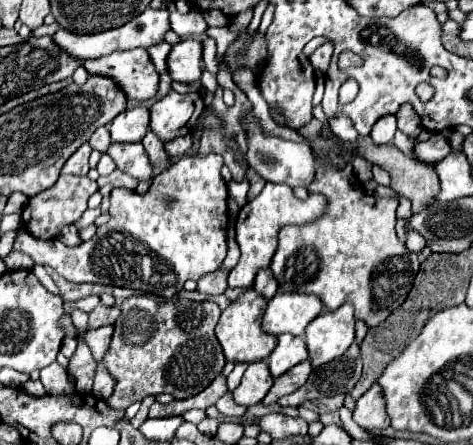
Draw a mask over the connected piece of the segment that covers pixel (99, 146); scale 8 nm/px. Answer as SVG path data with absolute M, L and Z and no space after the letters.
M99 127L99 129L91 135L89 143L91 143L91 147L93 147L93 149L97 149L97 151L105 153L105 151L107 151L107 147L111 145L111 135L109 135L109 129L107 129L107 127Z

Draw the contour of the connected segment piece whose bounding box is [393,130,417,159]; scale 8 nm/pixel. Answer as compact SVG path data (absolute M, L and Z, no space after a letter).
M397 130L394 138L393 144L401 150L405 155L408 155L414 159L417 159L414 153L414 144L415 141L410 137L406 136L400 130Z

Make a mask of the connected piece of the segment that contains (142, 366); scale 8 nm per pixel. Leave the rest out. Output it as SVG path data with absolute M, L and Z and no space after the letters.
M135 295L123 301L121 315L117 319L117 331L111 341L111 349L105 355L105 367L115 377L115 391L107 399L113 409L127 409L135 401L141 401L143 395L157 395L169 393L177 399L191 397L201 393L221 371L225 365L223 349L215 337L215 325L219 321L221 309L211 303L195 303L187 299L169 299L165 303L149 297L149 295Z

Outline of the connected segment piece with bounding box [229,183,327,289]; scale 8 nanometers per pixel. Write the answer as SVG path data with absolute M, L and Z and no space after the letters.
M267 183L259 197L245 203L237 215L235 231L237 231L237 243L241 249L239 263L229 273L229 287L241 287L249 289L253 287L253 279L259 269L269 267L271 257L277 249L277 233L283 225L303 225L309 221L315 221L327 207L327 201L323 195L309 195L305 201L297 199L293 195L293 189L287 185L275 185Z

